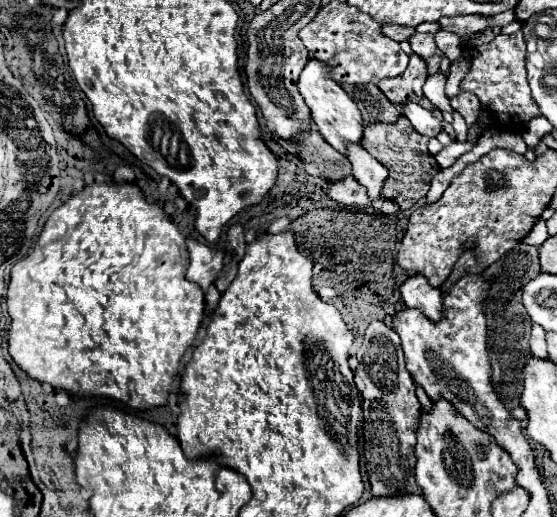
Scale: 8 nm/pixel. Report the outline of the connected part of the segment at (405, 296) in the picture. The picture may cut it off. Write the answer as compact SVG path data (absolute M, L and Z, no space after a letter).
M414 276L408 278L402 286L400 286L400 294L402 300L408 308L416 308L420 310L428 320L436 322L444 316L444 300L442 300L442 290L440 288L432 288L428 284L428 280L424 280L424 276Z

